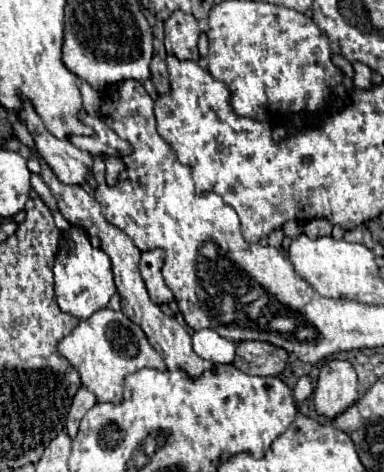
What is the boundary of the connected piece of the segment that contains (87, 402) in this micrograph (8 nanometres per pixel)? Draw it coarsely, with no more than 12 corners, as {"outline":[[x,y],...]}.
{"outline":[[84,386],[78,388],[66,428],[76,436],[82,416],[96,404],[96,396]]}

